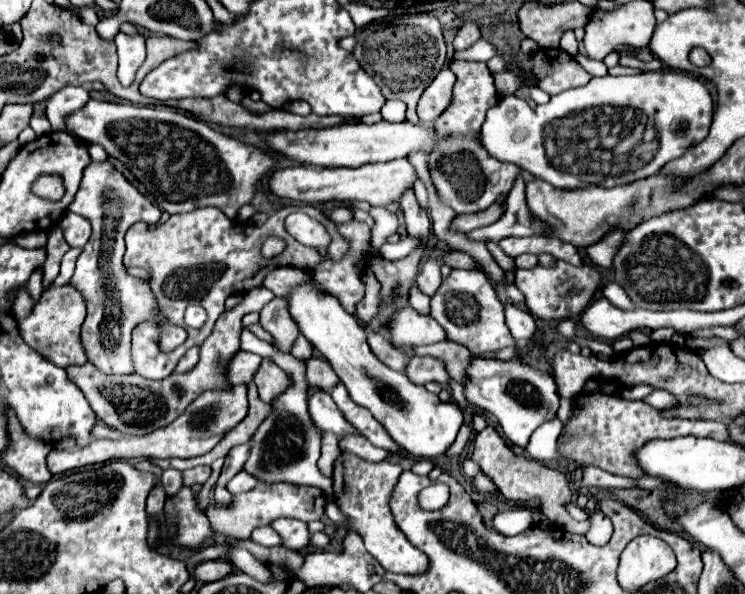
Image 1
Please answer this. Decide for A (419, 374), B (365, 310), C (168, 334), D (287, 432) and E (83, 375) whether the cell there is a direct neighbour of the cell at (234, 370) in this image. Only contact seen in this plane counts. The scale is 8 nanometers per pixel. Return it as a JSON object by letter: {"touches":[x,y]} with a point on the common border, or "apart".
{"A":"apart","B":"apart","C":"apart","D":{"touches":[252,352]},"E":{"touches":[226,367]}}

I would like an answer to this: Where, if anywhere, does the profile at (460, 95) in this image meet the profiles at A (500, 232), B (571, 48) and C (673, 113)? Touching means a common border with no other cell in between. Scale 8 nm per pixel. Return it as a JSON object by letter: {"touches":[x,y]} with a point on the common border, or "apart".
{"A":{"touches":[513,182]},"B":"apart","C":{"touches":[486,149]}}

